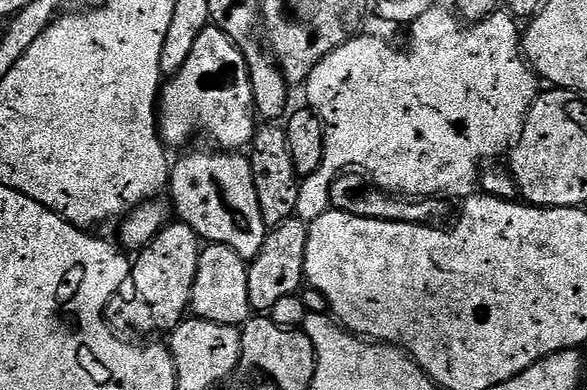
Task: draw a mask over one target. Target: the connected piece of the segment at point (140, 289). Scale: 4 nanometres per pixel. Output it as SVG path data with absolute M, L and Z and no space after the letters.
M165 225L149 245L135 254L131 275L110 299L106 316L112 332L125 339L152 339L155 333L171 334L185 320L192 304L201 248L200 236L190 226Z

